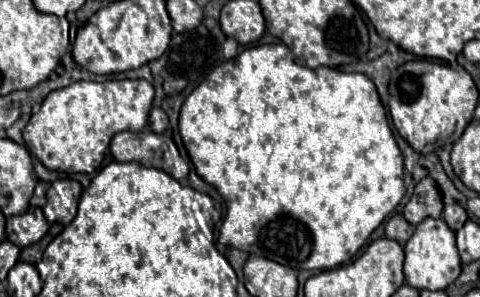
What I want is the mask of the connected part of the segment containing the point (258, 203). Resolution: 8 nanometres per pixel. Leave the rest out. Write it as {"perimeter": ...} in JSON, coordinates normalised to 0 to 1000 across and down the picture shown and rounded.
{"perimeter":[[[590,145],[519,155],[490,202],[456,215],[431,256],[431,269],[419,276],[381,343],[371,418],[381,485],[406,576],[427,613],[448,626],[473,680],[473,727],[456,774],[456,815],[531,862],[573,875],[615,909],[685,909],[731,882],[740,848],[765,815],[773,781],[827,700],[844,653],[840,525],[810,431],[806,377],[790,337],[781,283],[754,246],[717,242],[681,222],[656,236],[623,222],[602,195],[602,162]]]}

